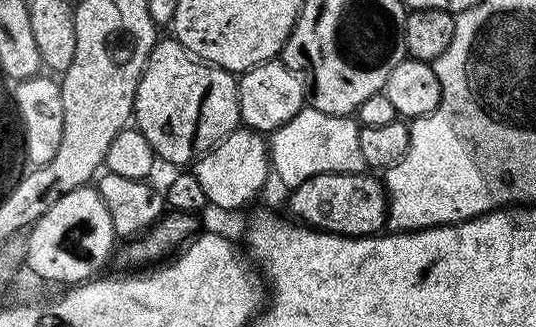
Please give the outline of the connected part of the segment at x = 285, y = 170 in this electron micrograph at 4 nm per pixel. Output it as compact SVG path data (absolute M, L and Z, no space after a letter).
M305 106L290 122L271 133L269 137L269 161L275 179L277 176L286 186L285 189L291 190L300 186L307 178L316 177L318 174L365 171L362 150L359 149L359 133L359 123L353 117L326 115L310 106Z

